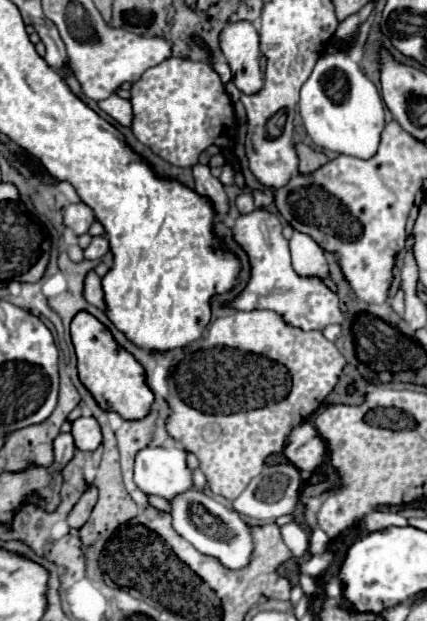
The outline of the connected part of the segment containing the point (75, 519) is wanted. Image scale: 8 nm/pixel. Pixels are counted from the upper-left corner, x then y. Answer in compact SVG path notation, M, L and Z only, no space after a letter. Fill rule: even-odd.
M87 487L85 493L81 495L79 503L73 507L71 515L67 517L69 527L71 527L71 529L81 529L81 527L87 523L91 511L93 511L93 507L95 507L95 503L97 503L97 489L95 489L95 487Z

